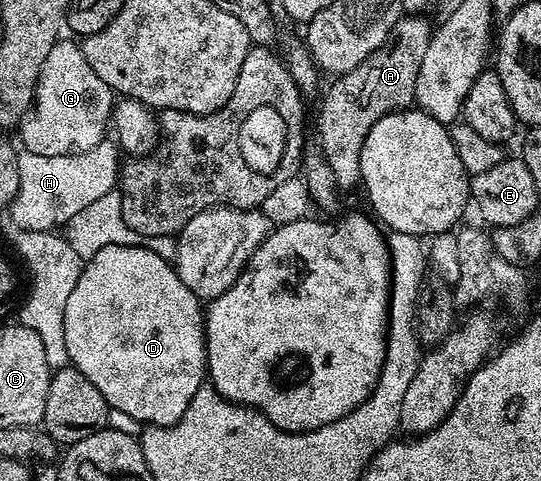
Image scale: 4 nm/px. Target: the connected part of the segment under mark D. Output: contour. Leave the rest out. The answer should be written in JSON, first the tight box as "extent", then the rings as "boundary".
{"extent":[64,245,208,428],"boundary":[[[110,245],[86,260],[84,268],[78,278],[78,286],[70,294],[70,299],[66,302],[66,318],[64,319],[64,333],[66,334],[66,350],[71,367],[77,368],[94,386],[98,386],[98,394],[106,398],[109,408],[123,410],[130,414],[130,418],[138,418],[141,425],[154,428],[165,428],[182,418],[198,390],[206,380],[206,365],[208,353],[206,351],[206,312],[202,307],[202,302],[178,278],[175,267],[169,261],[163,260],[151,250],[136,247],[134,245]]]}

